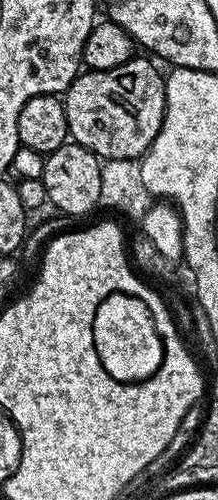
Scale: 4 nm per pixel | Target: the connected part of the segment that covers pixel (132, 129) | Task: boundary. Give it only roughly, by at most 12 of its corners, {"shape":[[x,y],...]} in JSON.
{"shape":[[146,59],[83,70],[64,93],[69,138],[141,160],[166,112]]}

